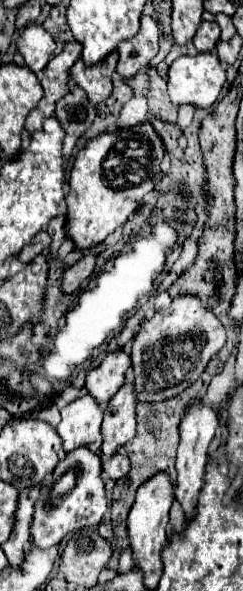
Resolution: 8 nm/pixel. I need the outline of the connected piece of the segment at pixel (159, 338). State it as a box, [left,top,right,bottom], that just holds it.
[133,295,225,401]

